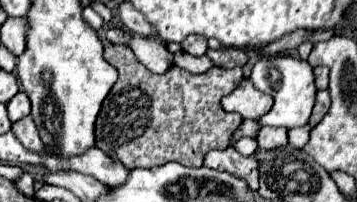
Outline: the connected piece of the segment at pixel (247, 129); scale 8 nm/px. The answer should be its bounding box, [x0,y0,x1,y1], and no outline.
[232,120,260,146]

